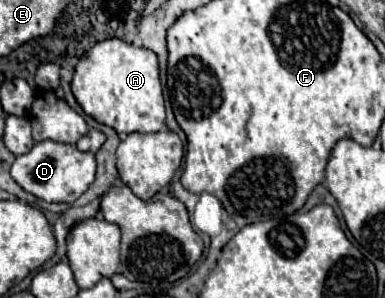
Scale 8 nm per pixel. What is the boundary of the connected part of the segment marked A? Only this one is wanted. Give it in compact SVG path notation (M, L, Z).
M122 39L96 43L76 65L72 93L86 115L112 127L118 135L134 131L156 133L164 129L164 97L158 77L158 59L150 49L134 47Z

